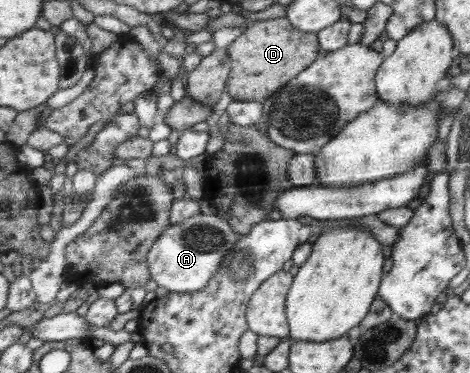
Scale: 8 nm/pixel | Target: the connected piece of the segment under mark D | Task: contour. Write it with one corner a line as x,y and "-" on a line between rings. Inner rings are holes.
287,17
252,22
226,49
232,58
227,92
237,101
260,103
307,69
319,56
317,34
297,30

